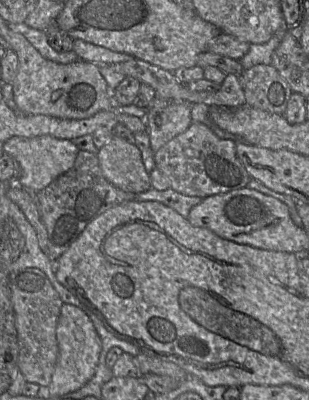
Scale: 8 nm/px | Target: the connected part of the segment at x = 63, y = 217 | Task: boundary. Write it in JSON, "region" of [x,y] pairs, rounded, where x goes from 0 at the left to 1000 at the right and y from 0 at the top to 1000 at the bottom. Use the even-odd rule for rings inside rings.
{"region":[[[259,375],[236,418],[113,490],[113,510],[152,573],[155,643],[181,655],[285,558],[343,525],[437,493],[440,485],[405,480],[337,445],[311,383]]]}

